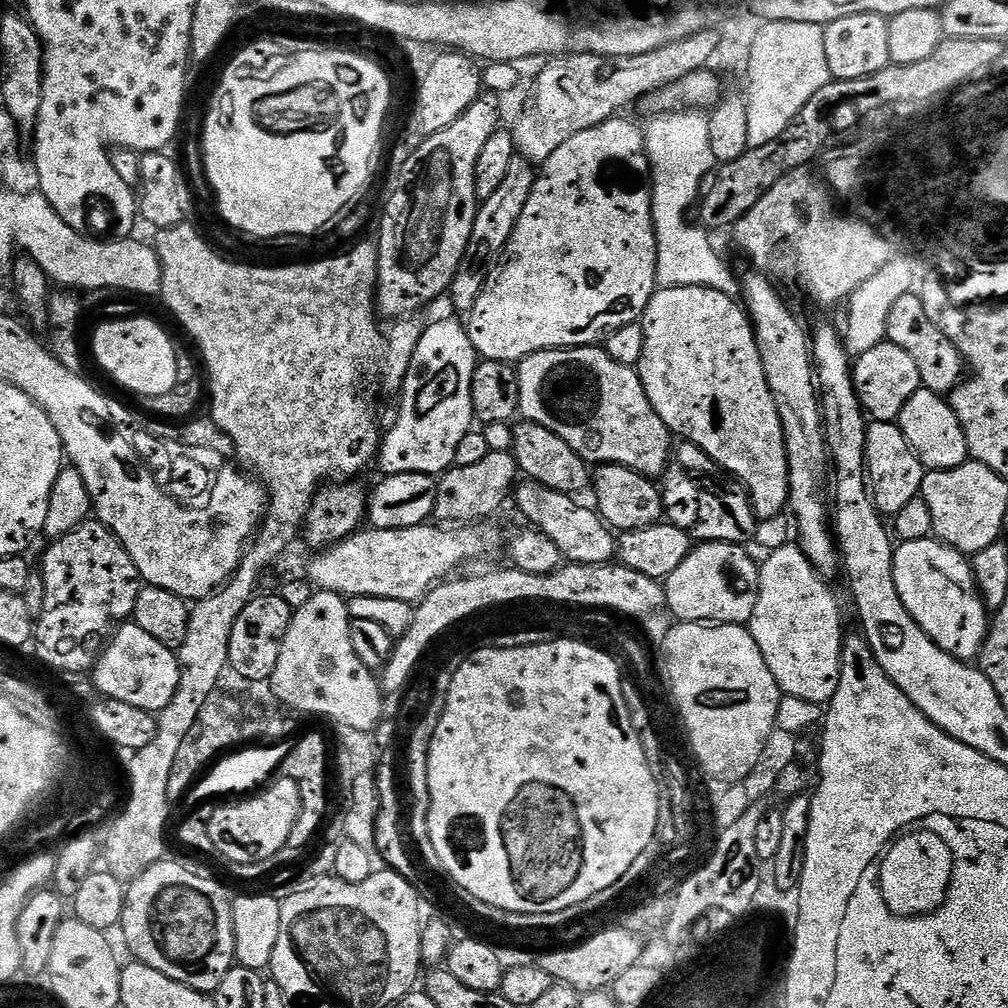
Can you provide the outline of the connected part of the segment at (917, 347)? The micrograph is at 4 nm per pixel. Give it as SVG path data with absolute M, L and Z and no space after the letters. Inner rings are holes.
M915 291L908 292L898 302L892 311L892 317L888 323L887 343L902 346L914 362L918 362L918 372L920 374L920 383L931 392L941 394L950 394L961 384L966 376L966 361L961 352L930 322L930 314L926 314L923 295Z

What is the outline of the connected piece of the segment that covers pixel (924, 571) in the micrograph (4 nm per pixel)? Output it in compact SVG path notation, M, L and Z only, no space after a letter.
M935 538L927 540L906 540L895 545L892 553L894 562L894 586L898 586L898 598L906 610L918 622L918 626L939 648L946 650L958 660L972 662L977 659L988 636L990 609L980 597L976 587L976 575L972 572L969 557L949 544Z

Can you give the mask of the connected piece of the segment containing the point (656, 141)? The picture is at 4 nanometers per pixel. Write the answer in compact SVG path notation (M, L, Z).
M673 110L659 115L646 128L652 220L656 223L656 282L662 288L713 288L736 298L742 292L738 276L736 280L731 266L724 261L723 254L712 245L712 240L708 237L711 235L699 223L691 224L688 221L688 211L691 210L692 203L695 205L701 199L702 189L710 176L708 171L713 167L712 172L718 164L712 149L712 125L708 116L700 120L703 114L703 111L694 110L688 116L684 110Z

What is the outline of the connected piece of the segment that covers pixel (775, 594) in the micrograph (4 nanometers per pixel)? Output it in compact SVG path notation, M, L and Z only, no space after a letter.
M795 543L784 544L781 548L776 548L760 564L760 593L758 594L758 606L754 606L754 614L750 621L750 631L754 642L758 642L758 650L762 650L762 658L766 658L766 666L770 666L770 674L778 682L781 693L785 696L802 698L808 702L821 706L827 705L833 698L840 685L840 667L844 661L844 642L846 631L844 632L844 612L840 609L840 600L836 597L836 592L831 588L829 581L817 572L816 568L806 558L806 554Z

